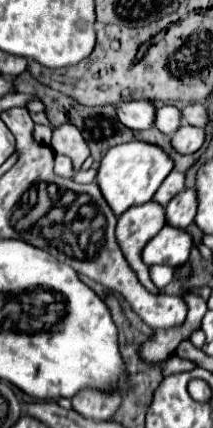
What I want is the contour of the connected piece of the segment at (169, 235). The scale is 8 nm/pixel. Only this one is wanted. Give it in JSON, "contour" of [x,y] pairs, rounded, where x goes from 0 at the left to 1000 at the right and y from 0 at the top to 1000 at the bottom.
{"contour":[[[775,526],[718,563],[700,563],[671,582],[671,610],[690,619],[756,614],[793,624],[840,624],[887,605],[887,591],[906,582],[906,554],[869,535],[831,535],[803,526]]]}

